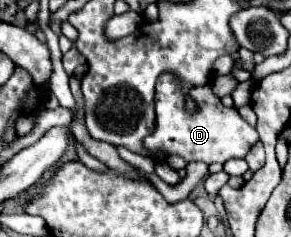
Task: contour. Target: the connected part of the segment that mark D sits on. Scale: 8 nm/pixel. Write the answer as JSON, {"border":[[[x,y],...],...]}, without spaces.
{"border":[[[161,76],[157,80],[157,94],[155,94],[155,110],[157,110],[157,128],[151,136],[145,138],[145,148],[151,152],[163,150],[165,154],[183,156],[189,162],[203,160],[207,164],[221,162],[225,164],[231,158],[245,158],[251,146],[259,140],[257,130],[249,126],[237,112],[237,108],[225,108],[221,100],[211,92],[209,86],[191,88],[189,96],[201,106],[195,114],[189,114],[185,108],[185,94],[181,86],[171,76]]]}

